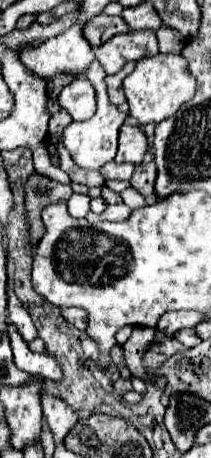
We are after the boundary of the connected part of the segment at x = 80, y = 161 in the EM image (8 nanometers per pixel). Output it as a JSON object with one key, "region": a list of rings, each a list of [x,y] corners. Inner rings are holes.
{"region":[[[94,66],[88,74],[88,80],[92,82],[94,90],[96,90],[96,98],[98,98],[98,110],[92,118],[84,120],[84,122],[72,122],[66,130],[64,130],[64,146],[68,148],[68,152],[72,154],[74,162],[80,166],[80,168],[86,168],[86,170],[98,170],[100,166],[104,166],[106,162],[114,160],[116,156],[116,142],[118,142],[118,130],[120,126],[124,124],[126,120],[126,112],[120,112],[118,106],[114,106],[110,100],[108,100],[108,94],[106,94],[106,84],[104,84],[104,72],[100,66]]]}

